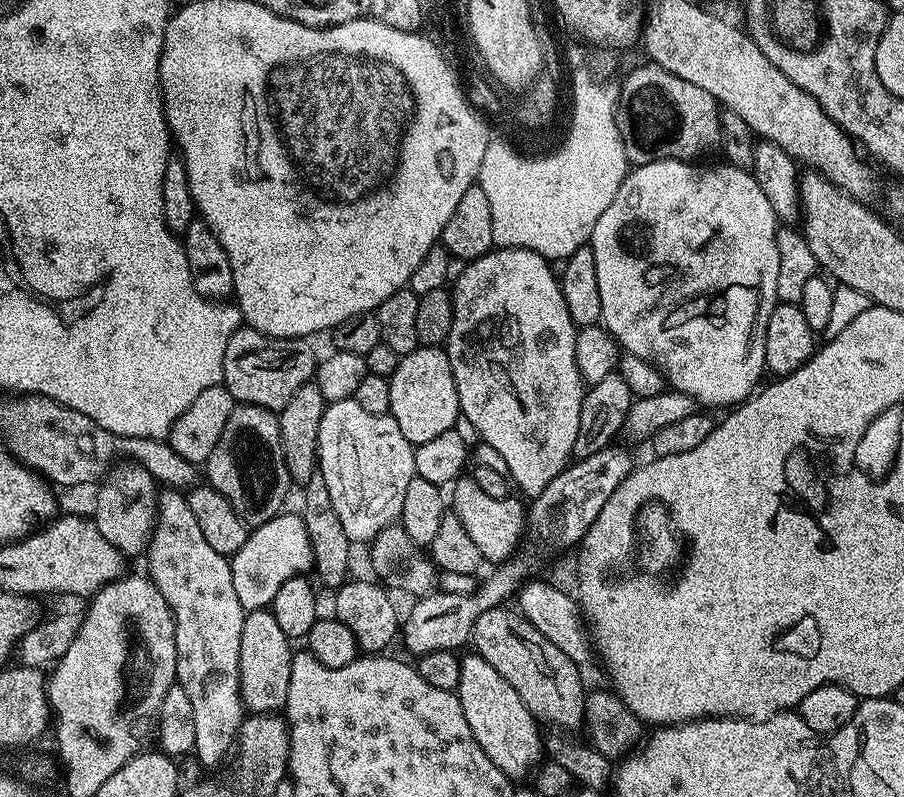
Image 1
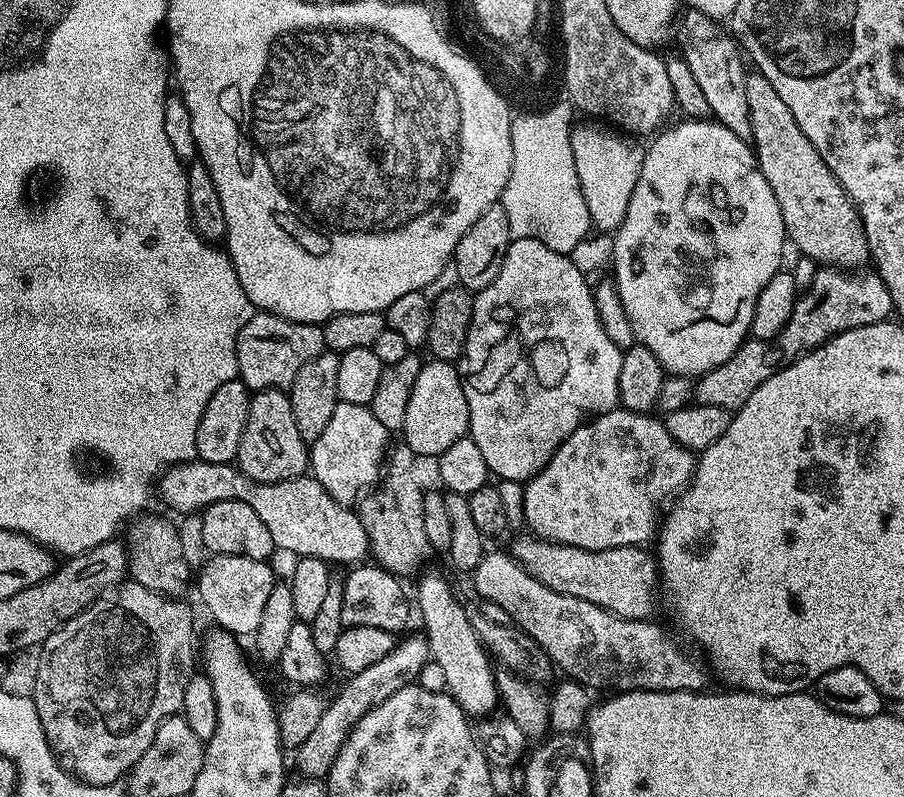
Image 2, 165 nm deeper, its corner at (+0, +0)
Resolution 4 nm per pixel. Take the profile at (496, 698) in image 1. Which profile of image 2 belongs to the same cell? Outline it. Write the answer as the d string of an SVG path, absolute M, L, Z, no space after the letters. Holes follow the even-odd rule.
M426 572L419 577L421 580L416 596L414 592L414 604L420 607L420 620L424 623L422 634L428 640L431 663L443 671L448 695L458 702L465 714L472 718L487 717L497 711L500 698L496 672L488 666L489 655L472 629L471 615L467 611L464 613L463 606L452 597L447 582L436 572Z

